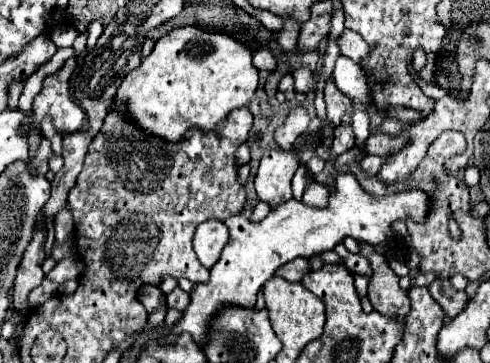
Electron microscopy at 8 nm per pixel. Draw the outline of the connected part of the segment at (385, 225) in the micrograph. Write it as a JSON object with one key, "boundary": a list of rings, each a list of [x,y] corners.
{"boundary":[[[353,172],[337,174],[335,182],[337,190],[329,192],[329,206],[323,210],[309,208],[292,198],[271,210],[260,222],[249,222],[243,214],[229,216],[225,220],[225,226],[229,228],[229,242],[223,248],[223,254],[211,268],[209,282],[199,284],[195,292],[191,292],[191,304],[185,308],[183,318],[175,324],[167,340],[173,342],[177,334],[189,332],[201,346],[201,342],[205,342],[205,322],[209,322],[209,314],[213,314],[217,306],[227,306],[229,302],[233,302],[233,306],[255,306],[259,288],[275,274],[279,266],[299,256],[311,258],[325,250],[333,250],[333,246],[339,244],[345,236],[353,236],[355,240],[377,246],[391,238],[391,226],[395,220],[411,218],[415,222],[423,222],[429,210],[429,200],[423,192],[417,190],[373,198],[359,186]]]}

